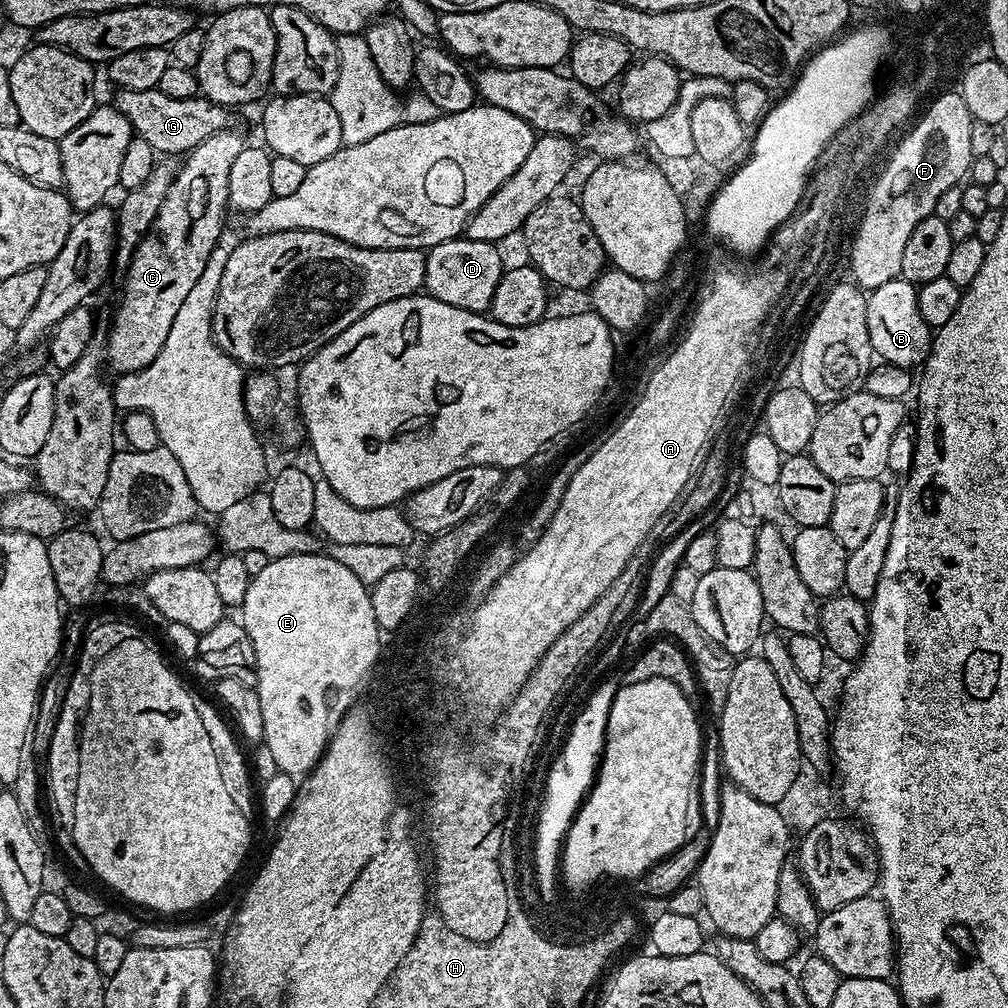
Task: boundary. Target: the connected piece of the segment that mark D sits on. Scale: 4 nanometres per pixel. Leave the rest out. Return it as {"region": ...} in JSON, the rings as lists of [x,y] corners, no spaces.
{"region":[[[457,238],[427,249],[424,279],[427,295],[433,296],[438,302],[446,302],[446,306],[458,306],[467,312],[487,313],[492,307],[494,290],[498,290],[500,276],[506,271],[506,263],[496,248],[499,247],[493,242]]]}

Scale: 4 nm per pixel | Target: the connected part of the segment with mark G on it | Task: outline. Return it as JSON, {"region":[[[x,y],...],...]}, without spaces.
{"region":[[[159,88],[148,89],[145,92],[126,89],[117,91],[116,94],[116,109],[128,119],[133,133],[146,138],[146,142],[150,142],[150,146],[157,154],[187,154],[194,146],[198,146],[198,142],[210,138],[210,134],[218,134],[218,130],[222,130],[229,123],[229,109],[200,94],[185,100],[169,98],[168,95],[162,94]]]}

